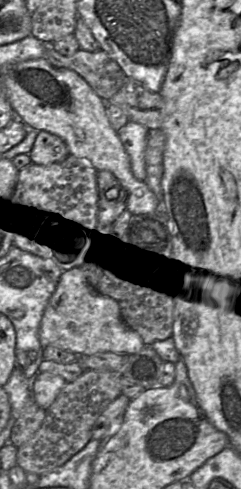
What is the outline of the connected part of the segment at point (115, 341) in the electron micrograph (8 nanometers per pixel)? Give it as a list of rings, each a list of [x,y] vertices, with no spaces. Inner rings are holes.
[[[80,265],[60,268],[57,287],[44,310],[39,327],[42,348],[52,345],[78,355],[101,352],[136,354],[144,343],[141,336],[122,319],[117,301],[109,294],[93,288]]]

